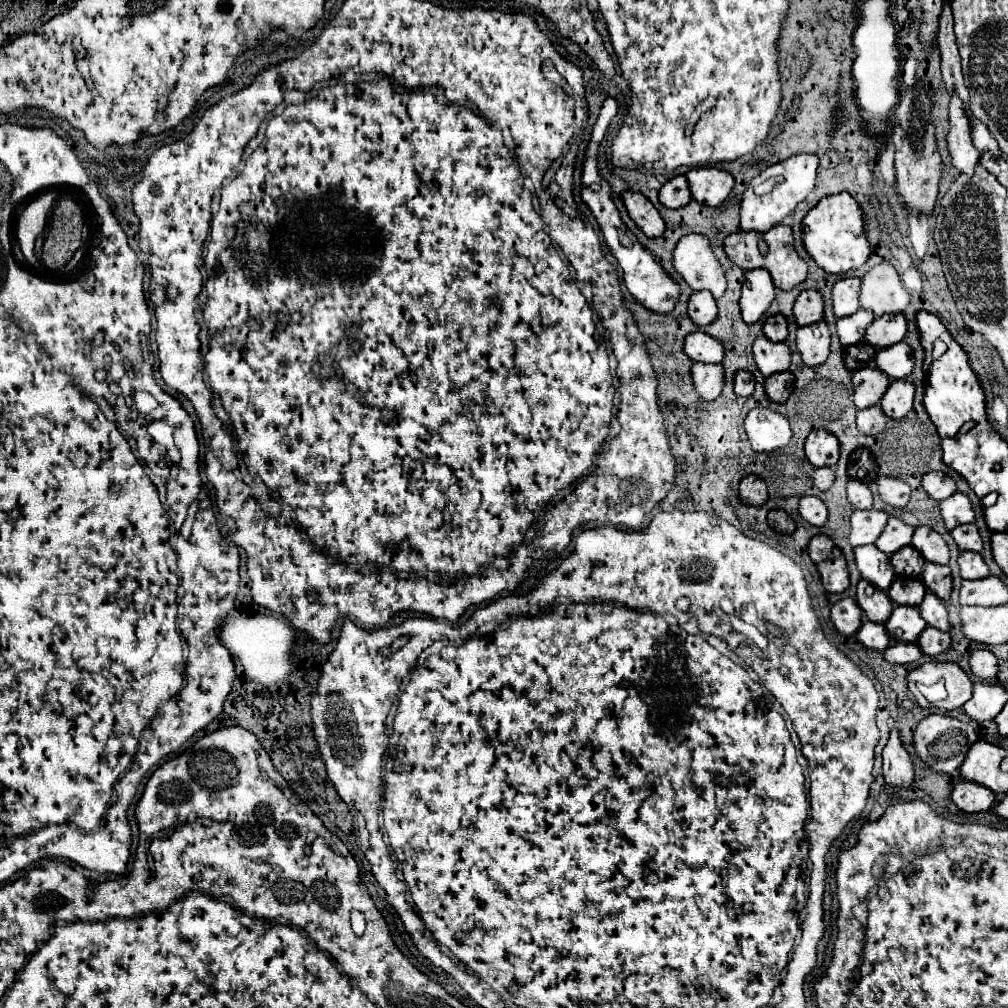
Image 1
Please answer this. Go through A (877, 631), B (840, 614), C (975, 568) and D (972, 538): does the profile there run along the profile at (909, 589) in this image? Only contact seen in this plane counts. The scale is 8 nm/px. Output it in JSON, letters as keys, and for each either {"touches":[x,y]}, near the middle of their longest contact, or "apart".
{"A":"apart","B":"apart","C":"apart","D":"apart"}

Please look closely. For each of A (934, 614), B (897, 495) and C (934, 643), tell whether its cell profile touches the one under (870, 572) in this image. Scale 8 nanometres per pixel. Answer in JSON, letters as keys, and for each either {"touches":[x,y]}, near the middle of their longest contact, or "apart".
{"A":"apart","B":"apart","C":"apart"}

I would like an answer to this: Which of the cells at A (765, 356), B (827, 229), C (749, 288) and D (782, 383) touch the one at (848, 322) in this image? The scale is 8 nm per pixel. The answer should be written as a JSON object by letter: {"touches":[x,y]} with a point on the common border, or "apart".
{"A":"apart","B":"apart","C":"apart","D":"apart"}

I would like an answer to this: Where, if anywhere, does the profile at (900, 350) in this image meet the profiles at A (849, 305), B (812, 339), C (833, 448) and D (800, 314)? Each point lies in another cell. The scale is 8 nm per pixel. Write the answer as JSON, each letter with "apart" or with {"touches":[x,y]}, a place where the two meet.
{"A":"apart","B":"apart","C":"apart","D":"apart"}

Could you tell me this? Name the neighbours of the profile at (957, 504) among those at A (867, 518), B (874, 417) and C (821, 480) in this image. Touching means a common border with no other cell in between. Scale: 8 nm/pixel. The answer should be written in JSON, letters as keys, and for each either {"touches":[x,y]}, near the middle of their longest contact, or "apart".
{"A":"apart","B":"apart","C":"apart"}

